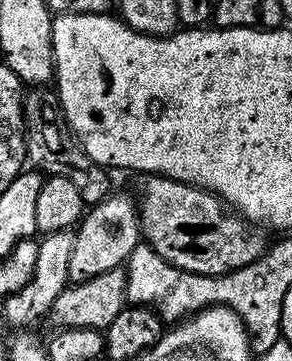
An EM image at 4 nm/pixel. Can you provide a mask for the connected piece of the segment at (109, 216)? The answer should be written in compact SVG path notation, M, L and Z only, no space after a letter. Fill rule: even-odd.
M111 193L100 204L89 207L76 227L70 261L70 282L83 282L100 272L117 270L129 258L142 238L142 227L138 225L138 208L133 197Z

